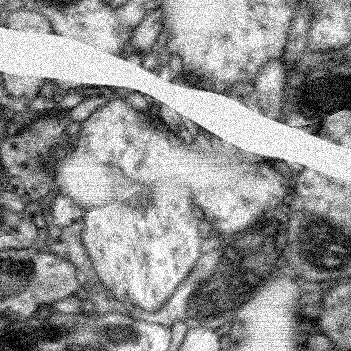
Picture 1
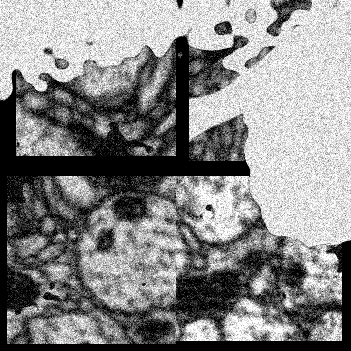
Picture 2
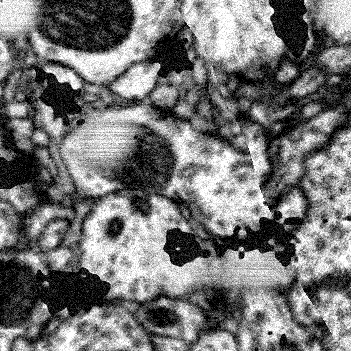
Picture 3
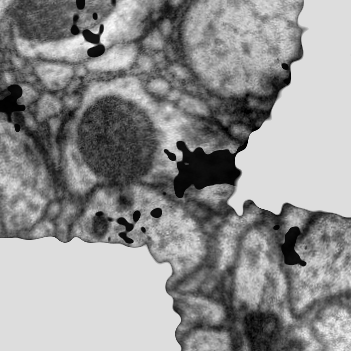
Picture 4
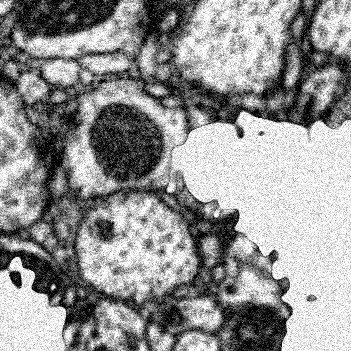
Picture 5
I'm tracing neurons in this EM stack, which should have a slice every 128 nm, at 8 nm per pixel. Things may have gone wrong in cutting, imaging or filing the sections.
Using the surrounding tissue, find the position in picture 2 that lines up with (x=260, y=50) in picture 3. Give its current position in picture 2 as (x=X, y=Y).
(x=115, y=80)

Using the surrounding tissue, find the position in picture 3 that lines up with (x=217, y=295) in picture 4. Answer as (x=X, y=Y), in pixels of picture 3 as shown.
(x=224, y=308)

